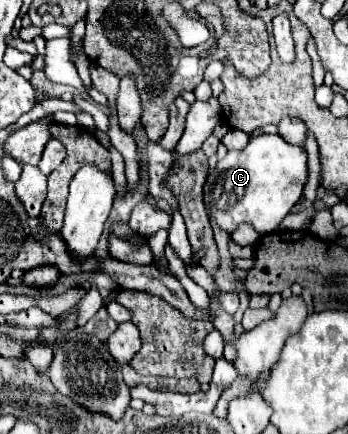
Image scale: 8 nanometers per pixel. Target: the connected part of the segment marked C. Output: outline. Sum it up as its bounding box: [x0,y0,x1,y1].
[204,134,308,234]

